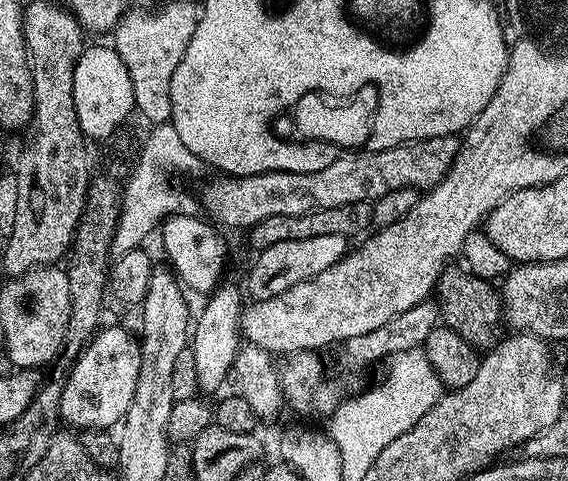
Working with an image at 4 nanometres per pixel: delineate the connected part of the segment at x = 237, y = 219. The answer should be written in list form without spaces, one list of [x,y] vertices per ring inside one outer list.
[[[456,136],[432,137],[374,153],[346,151],[323,167],[323,171],[267,171],[246,177],[217,175],[205,189],[203,209],[210,213],[208,216],[218,226],[230,225],[233,229],[245,231],[271,215],[307,215],[327,207],[364,201],[372,203],[387,195],[387,191],[399,191],[403,187],[428,191],[447,175],[458,148]]]

